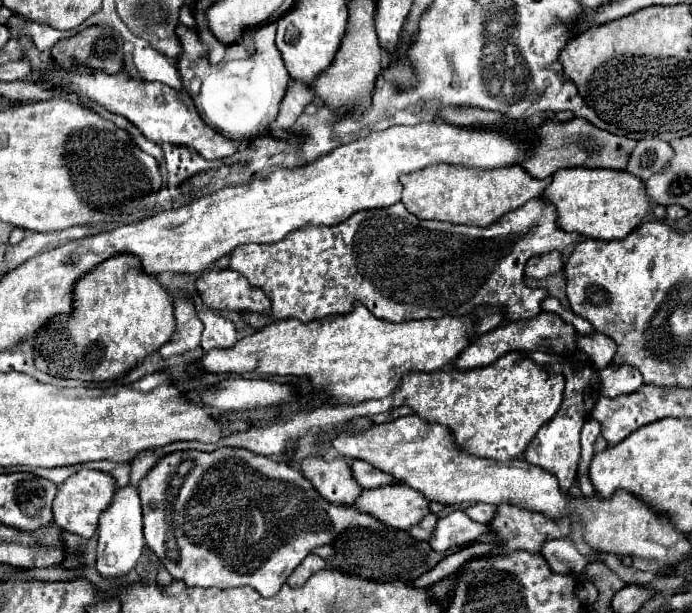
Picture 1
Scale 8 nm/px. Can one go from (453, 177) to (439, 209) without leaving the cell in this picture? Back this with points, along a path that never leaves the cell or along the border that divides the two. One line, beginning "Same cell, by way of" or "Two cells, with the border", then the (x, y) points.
Same cell, by way of (459, 192), (451, 204)

